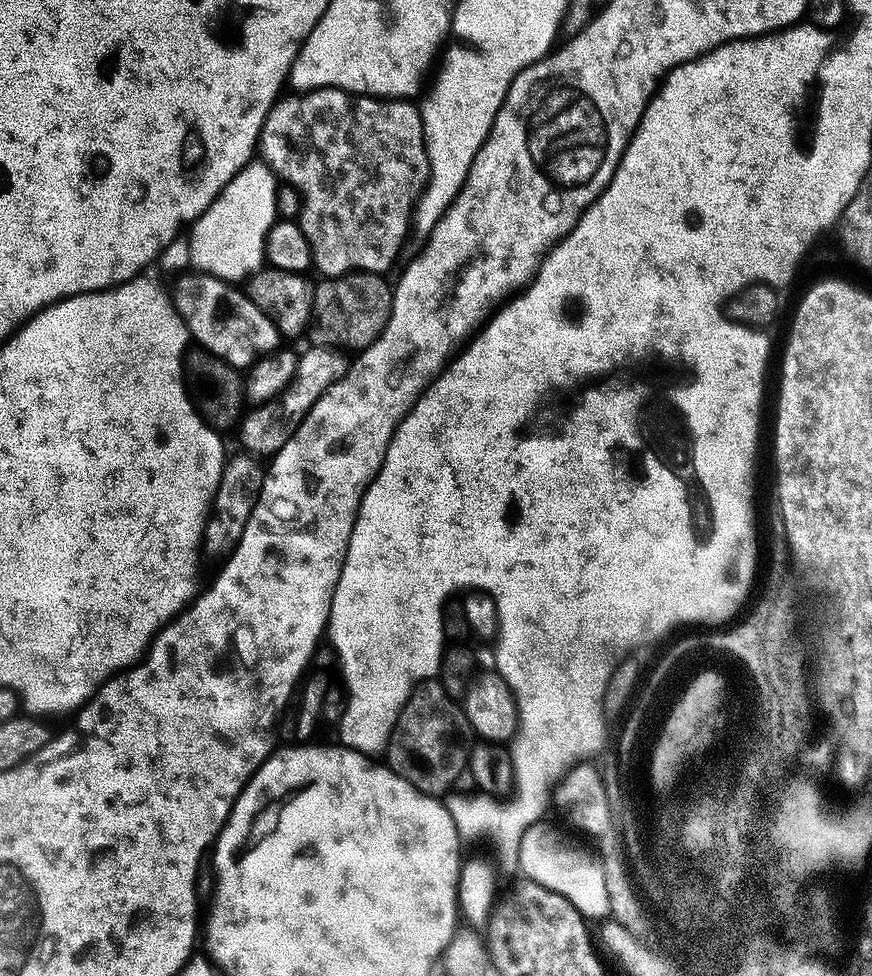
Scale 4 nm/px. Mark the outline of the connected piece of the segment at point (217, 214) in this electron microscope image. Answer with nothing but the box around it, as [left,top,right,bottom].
[187,162,278,282]

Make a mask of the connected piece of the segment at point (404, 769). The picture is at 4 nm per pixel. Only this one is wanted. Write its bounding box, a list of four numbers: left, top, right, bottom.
[386,678,468,798]

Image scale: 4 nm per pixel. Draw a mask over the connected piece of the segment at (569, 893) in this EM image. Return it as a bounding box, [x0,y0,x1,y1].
[518,822,609,918]

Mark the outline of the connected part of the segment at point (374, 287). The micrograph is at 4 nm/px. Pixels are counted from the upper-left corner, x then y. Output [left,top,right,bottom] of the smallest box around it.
[312,272,393,350]

